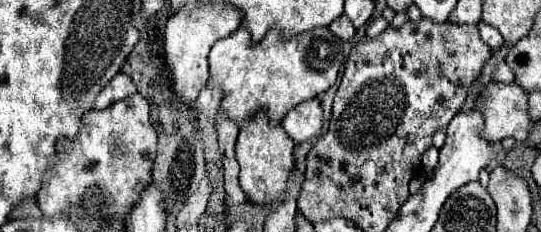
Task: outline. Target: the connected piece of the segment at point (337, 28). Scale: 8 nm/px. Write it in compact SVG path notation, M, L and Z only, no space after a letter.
M346 16L336 18L328 28L330 28L332 34L338 36L340 40L352 40L352 38L354 38L354 32L356 32L354 26L352 26L352 22L350 22Z

